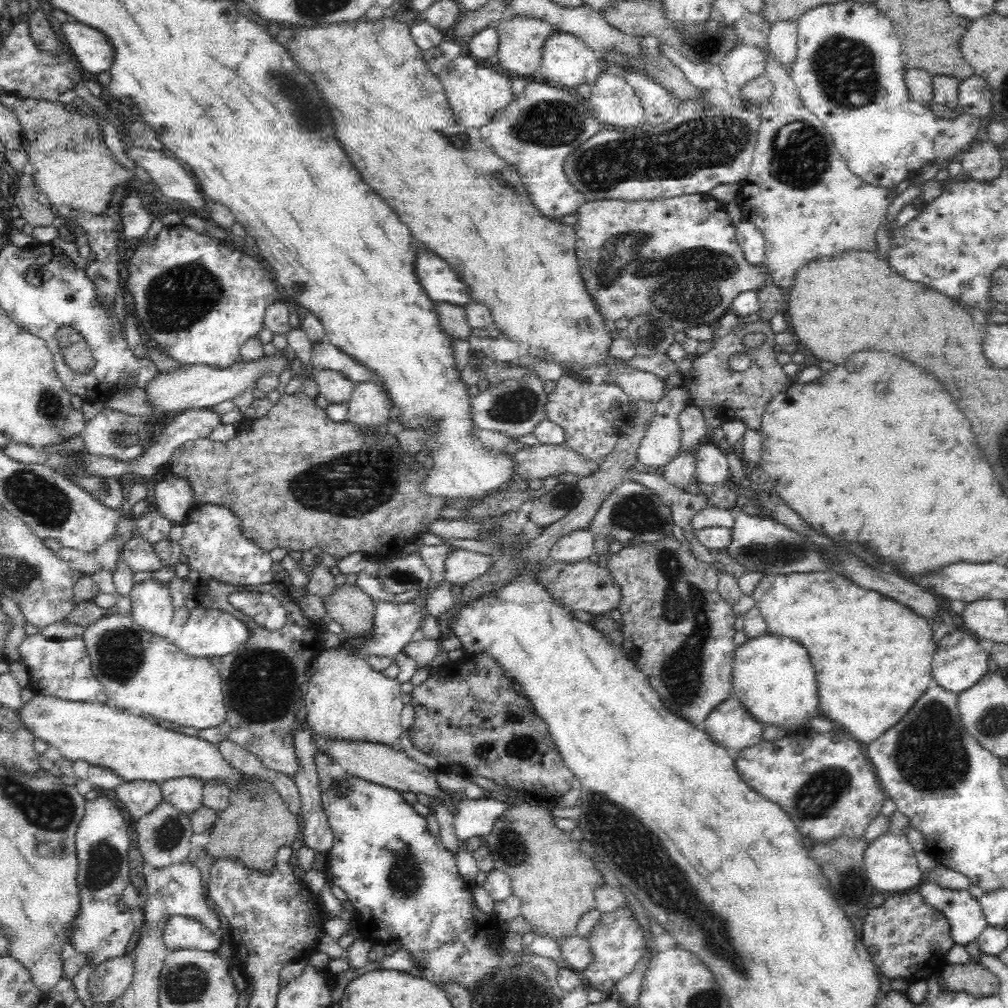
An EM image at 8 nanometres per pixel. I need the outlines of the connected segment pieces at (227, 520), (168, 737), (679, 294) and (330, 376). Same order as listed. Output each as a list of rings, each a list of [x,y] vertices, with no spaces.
[[[194,505],[183,522],[184,534],[178,540],[181,554],[201,575],[228,588],[232,585],[268,584],[274,581],[270,551],[260,548],[239,533],[239,520],[223,506]]]
[[[34,694],[17,712],[31,733],[56,747],[63,759],[72,762],[85,760],[91,765],[108,768],[125,782],[144,781],[161,785],[172,779],[188,777],[204,785],[217,782],[231,790],[251,789],[250,776],[227,762],[218,746],[163,728],[153,719],[118,710],[110,703],[72,702]]]
[[[709,193],[683,194],[670,198],[640,200],[601,198],[586,201],[583,206],[580,206],[576,215],[578,221],[573,226],[576,231],[575,256],[579,264],[579,273],[582,280],[584,280],[585,289],[590,295],[593,305],[607,327],[611,327],[620,318],[628,316],[632,319],[640,315],[650,315],[651,318],[662,320],[672,326],[675,332],[685,331],[688,326],[696,326],[696,324],[713,324],[724,313],[731,310],[731,305],[737,294],[746,291],[757,291],[770,283],[770,273],[768,273],[766,261],[764,260],[758,264],[752,264],[748,261],[742,247],[740,247],[740,243],[736,240],[735,226],[730,223],[726,204],[714,199]]]
[[[311,368],[312,378],[316,382],[319,394],[331,404],[342,404],[350,400],[356,384],[343,374],[328,370]]]

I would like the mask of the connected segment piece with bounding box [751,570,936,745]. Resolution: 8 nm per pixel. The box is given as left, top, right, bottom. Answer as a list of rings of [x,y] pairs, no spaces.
[[[833,570],[816,571],[816,572],[793,572],[790,574],[766,574],[758,583],[758,586],[751,592],[755,606],[760,609],[760,613],[764,617],[767,624],[768,635],[780,635],[793,638],[800,642],[810,658],[812,664],[816,668],[816,682],[818,693],[819,711],[822,717],[829,719],[834,725],[838,725],[846,730],[851,736],[854,736],[860,742],[869,745],[871,742],[878,740],[886,730],[890,730],[892,726],[896,726],[900,720],[912,710],[912,706],[928,692],[928,688],[934,683],[932,672],[932,660],[935,653],[936,644],[932,639],[932,629],[930,619],[919,615],[910,607],[906,607],[875,590],[868,590],[858,586],[854,581],[848,580],[840,576]]]

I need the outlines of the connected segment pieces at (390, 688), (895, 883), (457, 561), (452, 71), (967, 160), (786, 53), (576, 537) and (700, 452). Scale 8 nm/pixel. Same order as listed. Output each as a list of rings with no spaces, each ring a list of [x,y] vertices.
[[[344,646],[322,650],[308,675],[302,704],[314,738],[319,736],[360,739],[392,747],[402,735],[403,729],[400,717],[404,701],[402,701],[403,692],[400,691],[400,684],[398,679],[388,678],[381,671],[374,670],[362,657],[354,655],[352,650]]]
[[[888,832],[871,842],[864,852],[865,870],[871,885],[880,892],[908,892],[922,882],[922,871],[916,858],[916,851],[907,841],[907,836]]]
[[[454,549],[444,556],[444,581],[463,585],[490,568],[496,557],[464,549]]]
[[[461,55],[454,58],[439,74],[444,90],[457,118],[457,123],[463,127],[480,129],[489,124],[496,112],[512,102],[512,74],[492,70],[489,64],[477,65],[471,55]]]
[[[976,139],[960,156],[962,174],[978,182],[993,182],[1004,168],[997,149],[990,140]]]
[[[781,20],[774,21],[769,28],[767,36],[768,50],[784,66],[794,62],[798,46],[798,22]]]
[[[584,529],[574,530],[559,538],[549,555],[557,562],[571,563],[587,559],[593,552],[595,552],[593,532]]]
[[[700,444],[697,448],[696,478],[702,483],[727,483],[730,478],[727,451],[718,444]]]

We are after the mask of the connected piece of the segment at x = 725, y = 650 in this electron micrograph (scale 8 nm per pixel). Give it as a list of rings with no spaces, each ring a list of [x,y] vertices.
[[[674,537],[623,547],[609,556],[607,567],[622,587],[623,602],[619,610],[624,628],[630,632],[637,665],[649,676],[652,688],[658,691],[668,709],[684,715],[697,727],[704,728],[708,714],[732,696],[732,670],[736,650],[736,613],[720,595],[716,573],[705,562],[696,560],[688,545]]]

